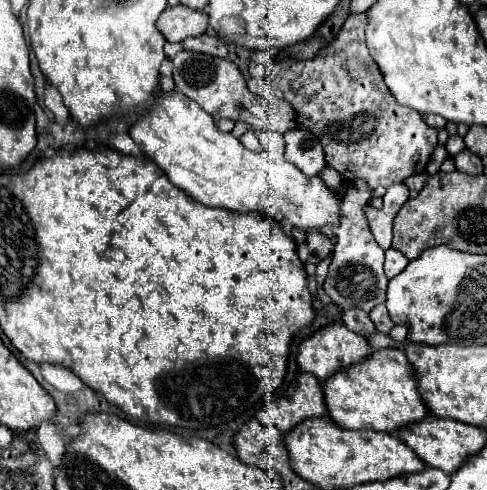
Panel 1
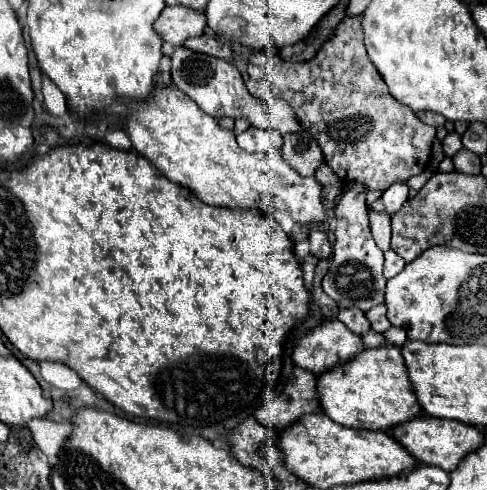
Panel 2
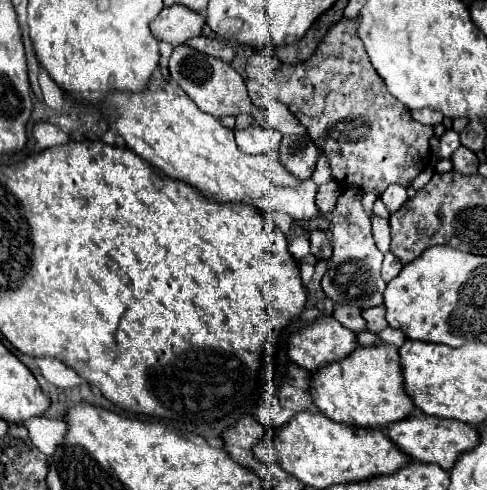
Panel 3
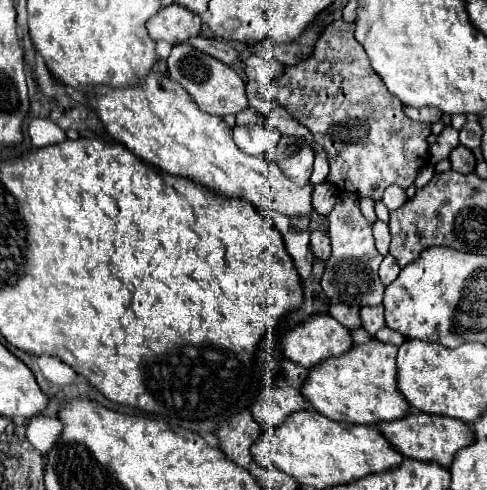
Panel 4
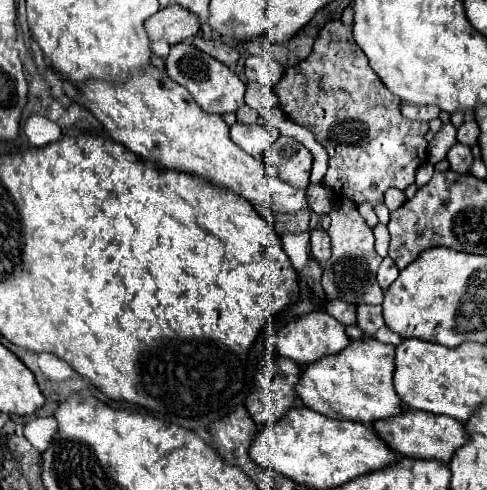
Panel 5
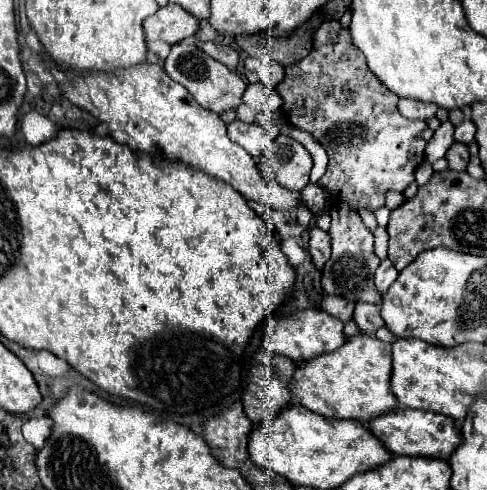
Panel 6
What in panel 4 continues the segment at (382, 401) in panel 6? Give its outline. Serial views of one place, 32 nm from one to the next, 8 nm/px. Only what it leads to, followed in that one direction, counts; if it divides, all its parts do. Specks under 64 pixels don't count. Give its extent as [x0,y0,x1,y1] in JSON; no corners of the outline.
[300,338,410,426]

